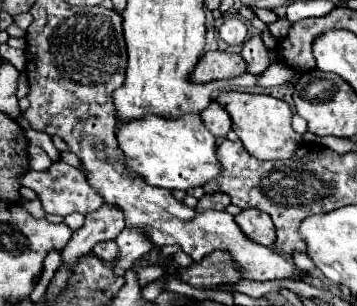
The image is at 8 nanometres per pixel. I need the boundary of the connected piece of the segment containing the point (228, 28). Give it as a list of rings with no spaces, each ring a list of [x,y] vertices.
[[[228,16],[220,30],[218,30],[218,36],[228,44],[228,46],[240,46],[244,40],[246,40],[246,34],[248,28],[246,28],[246,22],[242,18],[236,18],[236,16]]]

